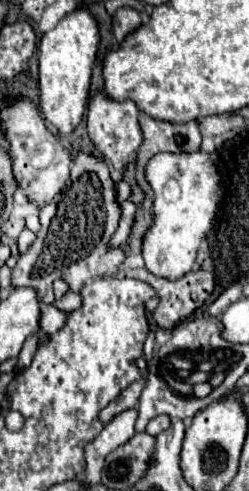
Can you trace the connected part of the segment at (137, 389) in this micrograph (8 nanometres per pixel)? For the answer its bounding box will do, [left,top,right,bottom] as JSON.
[99,381,145,423]

